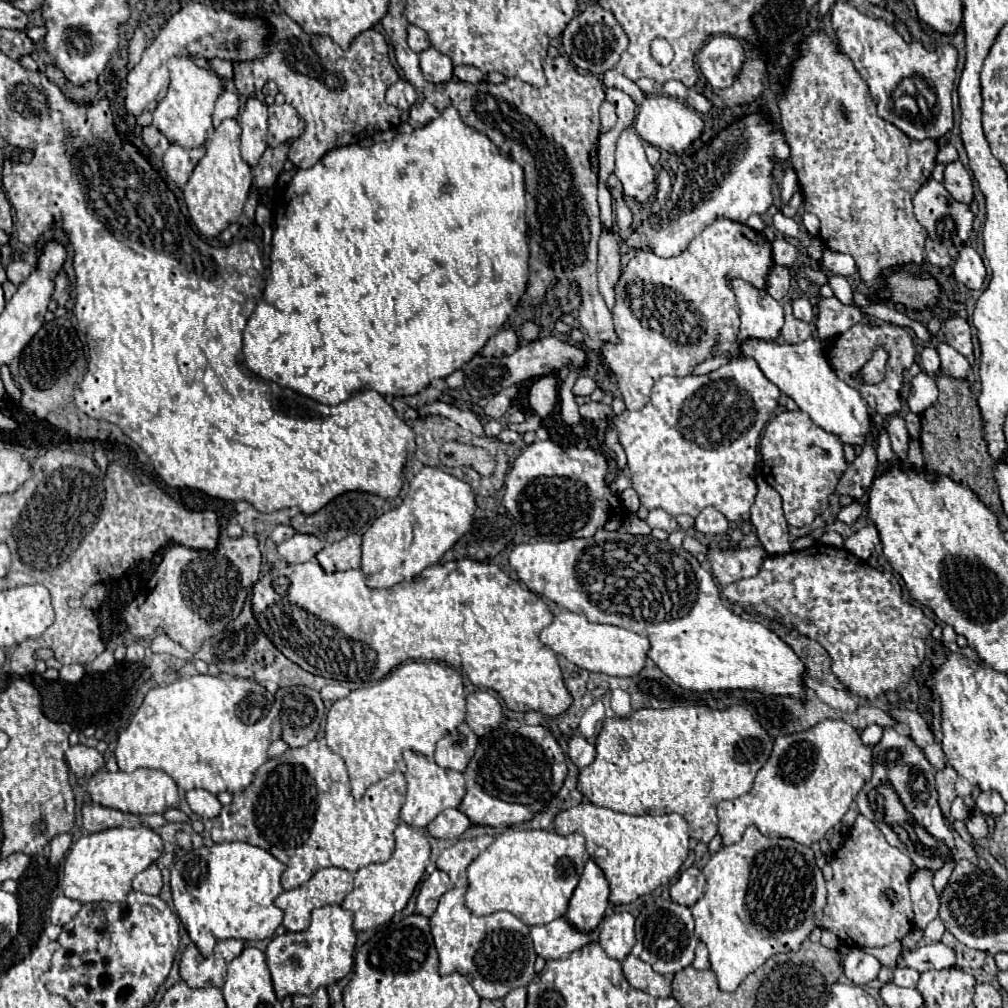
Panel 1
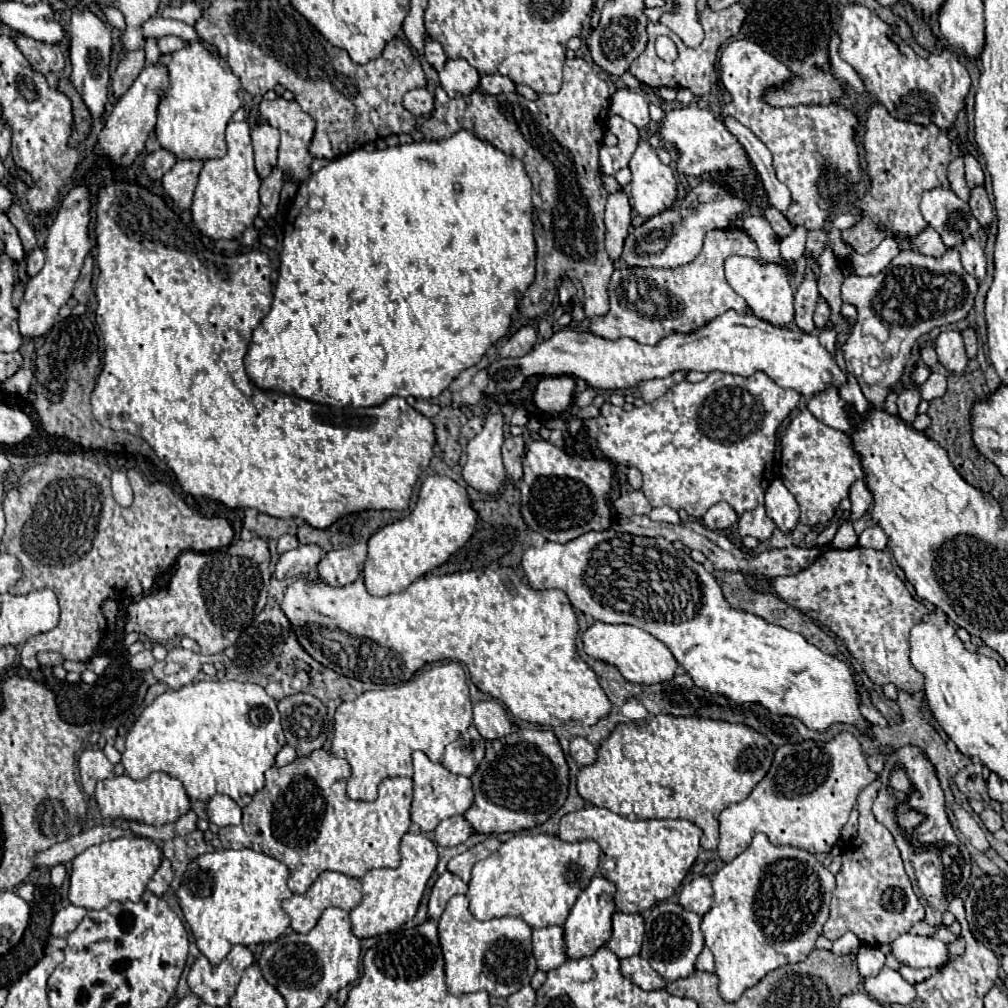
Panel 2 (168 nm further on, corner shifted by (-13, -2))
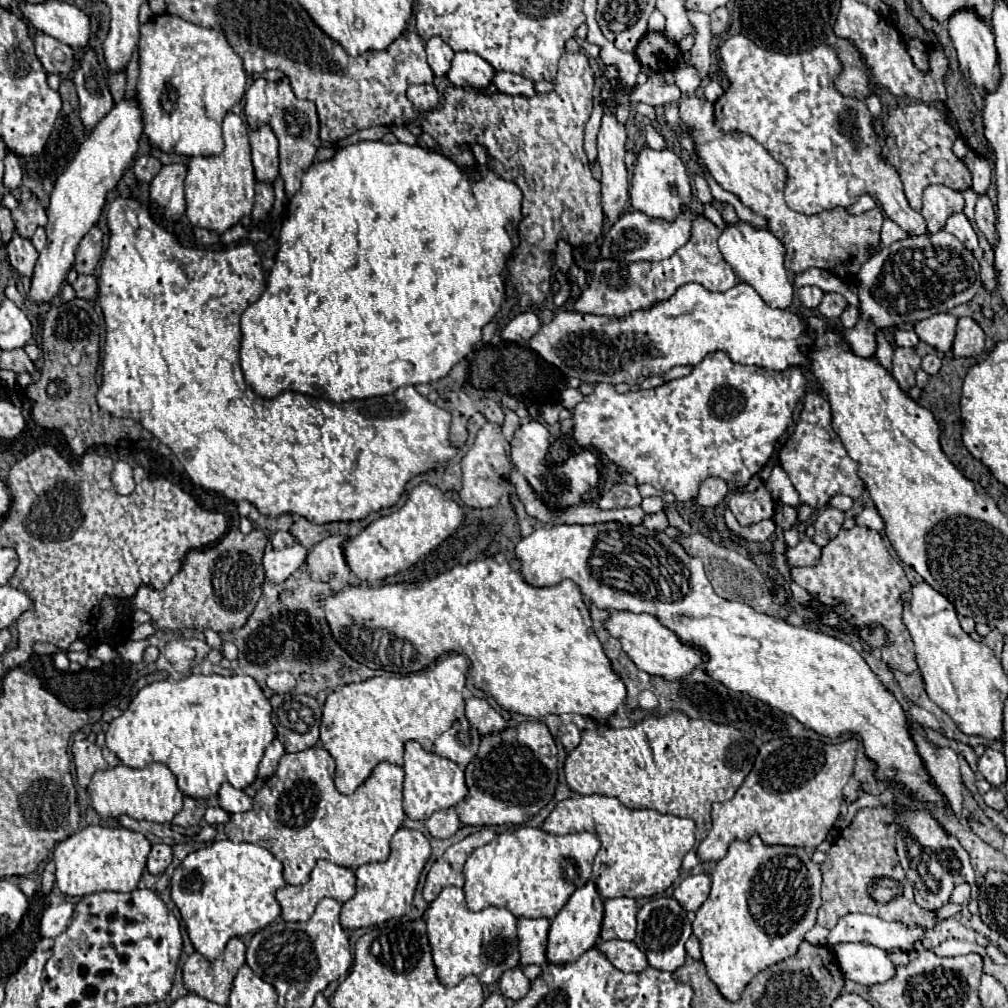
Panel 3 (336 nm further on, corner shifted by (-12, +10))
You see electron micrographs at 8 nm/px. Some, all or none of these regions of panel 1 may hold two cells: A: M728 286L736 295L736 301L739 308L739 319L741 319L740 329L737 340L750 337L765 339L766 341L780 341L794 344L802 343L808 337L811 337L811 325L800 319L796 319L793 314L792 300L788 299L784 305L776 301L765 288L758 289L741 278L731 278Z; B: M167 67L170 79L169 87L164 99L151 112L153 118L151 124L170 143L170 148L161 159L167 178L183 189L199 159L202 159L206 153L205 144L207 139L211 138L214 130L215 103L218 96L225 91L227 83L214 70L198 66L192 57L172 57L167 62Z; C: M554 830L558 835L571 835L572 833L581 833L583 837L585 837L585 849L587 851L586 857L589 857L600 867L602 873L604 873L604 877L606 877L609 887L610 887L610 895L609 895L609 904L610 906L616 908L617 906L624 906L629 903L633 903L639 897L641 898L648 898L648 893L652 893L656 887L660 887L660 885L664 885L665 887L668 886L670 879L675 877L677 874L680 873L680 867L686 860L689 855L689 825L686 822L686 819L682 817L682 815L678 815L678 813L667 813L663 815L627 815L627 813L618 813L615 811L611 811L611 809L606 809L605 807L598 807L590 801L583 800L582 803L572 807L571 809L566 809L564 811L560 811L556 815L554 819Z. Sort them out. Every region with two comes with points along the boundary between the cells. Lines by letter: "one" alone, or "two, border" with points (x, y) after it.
A: two, border (783, 305), (784, 321), (780, 330), (780, 338)
B: two, border (170, 144), (173, 143), (186, 148), (204, 146)
C: one

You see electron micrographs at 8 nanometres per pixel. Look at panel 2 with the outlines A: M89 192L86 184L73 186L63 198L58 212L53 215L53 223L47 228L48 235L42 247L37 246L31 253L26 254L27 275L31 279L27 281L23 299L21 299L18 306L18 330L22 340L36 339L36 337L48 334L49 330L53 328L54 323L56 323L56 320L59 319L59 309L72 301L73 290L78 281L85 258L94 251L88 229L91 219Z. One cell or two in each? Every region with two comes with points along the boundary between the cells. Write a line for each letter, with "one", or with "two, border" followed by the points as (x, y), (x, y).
A: two, border (42, 246), (44, 255), (43, 266), (30, 277)

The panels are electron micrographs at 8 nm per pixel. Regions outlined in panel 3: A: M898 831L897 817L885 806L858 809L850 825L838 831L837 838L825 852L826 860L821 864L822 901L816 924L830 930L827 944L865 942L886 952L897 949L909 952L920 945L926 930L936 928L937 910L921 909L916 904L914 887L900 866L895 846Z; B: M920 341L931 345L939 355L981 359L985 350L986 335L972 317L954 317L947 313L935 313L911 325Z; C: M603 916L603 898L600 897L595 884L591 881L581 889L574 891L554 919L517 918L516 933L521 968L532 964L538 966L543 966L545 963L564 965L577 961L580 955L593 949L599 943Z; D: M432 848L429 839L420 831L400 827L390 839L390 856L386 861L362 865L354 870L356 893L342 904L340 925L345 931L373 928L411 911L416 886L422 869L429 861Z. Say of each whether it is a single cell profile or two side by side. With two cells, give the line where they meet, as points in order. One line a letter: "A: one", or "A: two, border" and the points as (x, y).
A: two, border (831, 930), (848, 912), (866, 912), (883, 920), (921, 926), (925, 930)
B: two, border (958, 319), (955, 325), (953, 341), (949, 348), (950, 354)
C: two, border (551, 920), (547, 928), (545, 942), (545, 958), (547, 962)
D: one

